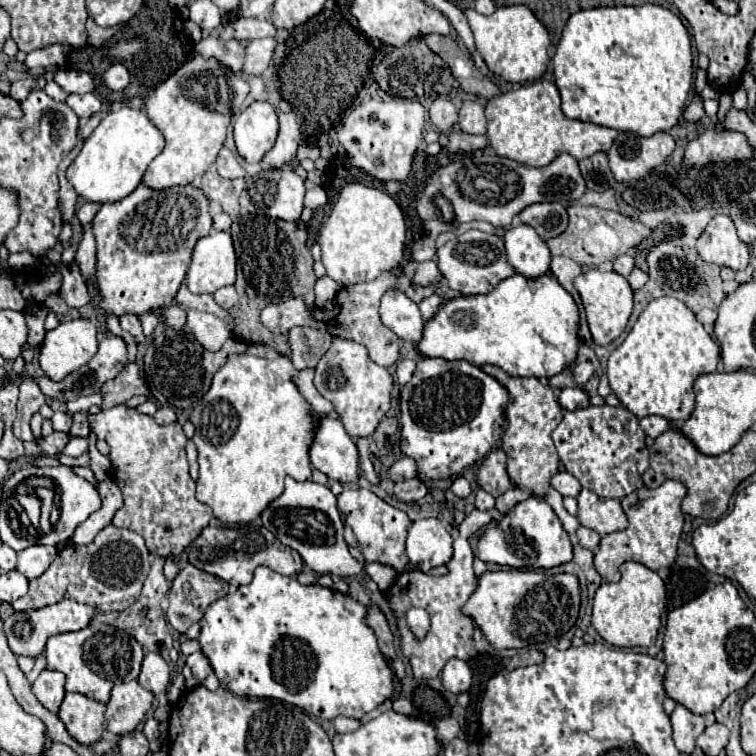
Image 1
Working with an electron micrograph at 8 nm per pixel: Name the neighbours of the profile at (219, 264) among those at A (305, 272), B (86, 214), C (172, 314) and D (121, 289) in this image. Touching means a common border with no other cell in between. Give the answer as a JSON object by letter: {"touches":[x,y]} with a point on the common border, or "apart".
{"A":{"touches":[235,256]},"B":"apart","C":"apart","D":{"touches":[192,252]}}

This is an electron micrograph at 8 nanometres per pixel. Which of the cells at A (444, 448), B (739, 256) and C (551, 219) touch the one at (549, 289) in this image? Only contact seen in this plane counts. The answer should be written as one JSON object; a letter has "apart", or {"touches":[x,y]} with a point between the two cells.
{"A":{"touches":[454,360]},"B":"apart","C":"apart"}

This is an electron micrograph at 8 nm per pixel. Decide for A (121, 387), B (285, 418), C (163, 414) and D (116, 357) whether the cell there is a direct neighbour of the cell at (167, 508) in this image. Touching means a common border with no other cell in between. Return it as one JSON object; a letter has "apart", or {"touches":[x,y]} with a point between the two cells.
{"A":{"touches":[113,405]},"B":{"touches":[201,501]},"C":{"touches":[162,424]},"D":{"touches":[82,395]}}

